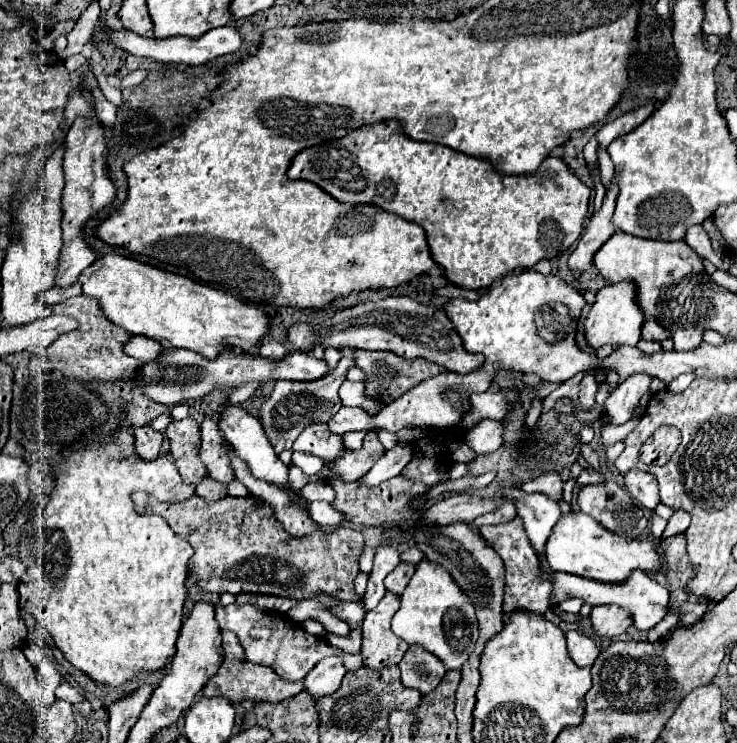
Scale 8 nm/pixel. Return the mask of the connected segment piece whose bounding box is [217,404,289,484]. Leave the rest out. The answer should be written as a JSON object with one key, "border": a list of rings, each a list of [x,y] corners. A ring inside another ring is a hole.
{"border":[[[223,406],[223,410],[219,412],[219,428],[225,436],[225,440],[235,448],[237,456],[249,466],[249,470],[253,472],[255,478],[261,478],[261,480],[267,480],[271,484],[283,484],[287,480],[287,474],[289,474],[289,468],[277,458],[277,454],[273,452],[271,444],[267,442],[265,434],[263,434],[263,428],[259,424],[259,420],[255,416],[251,416],[243,406]]]}

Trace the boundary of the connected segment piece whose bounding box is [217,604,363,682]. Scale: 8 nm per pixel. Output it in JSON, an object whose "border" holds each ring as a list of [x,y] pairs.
{"border":[[[219,604],[217,622],[219,622],[221,630],[231,630],[237,634],[237,638],[245,650],[245,658],[249,662],[269,666],[281,678],[285,678],[289,682],[303,680],[319,660],[323,660],[325,656],[331,656],[331,654],[339,654],[341,658],[345,658],[345,666],[349,668],[349,672],[363,668],[361,654],[345,654],[345,652],[333,648],[331,644],[325,642],[325,638],[305,632],[305,628],[299,622],[291,622],[291,618],[287,618],[281,612],[259,610],[251,604],[243,604],[243,606],[241,604],[229,604],[229,606]]]}

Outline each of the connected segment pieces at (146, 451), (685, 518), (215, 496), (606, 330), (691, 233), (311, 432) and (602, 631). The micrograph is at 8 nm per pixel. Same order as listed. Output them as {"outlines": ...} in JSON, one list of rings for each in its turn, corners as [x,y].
{"outlines":[[[[151,426],[135,428],[135,452],[143,460],[155,460],[161,450],[161,432],[155,432]]],[[[676,510],[667,522],[662,539],[684,533],[689,527],[691,521],[690,515],[683,510]]],[[[211,478],[203,480],[199,486],[197,486],[197,494],[205,500],[219,500],[223,496],[227,496],[227,486],[225,484],[219,484]]],[[[619,282],[619,284],[609,284],[603,290],[597,292],[597,300],[589,310],[589,316],[585,320],[585,336],[587,342],[593,348],[599,348],[603,344],[627,344],[635,346],[641,338],[641,326],[645,322],[645,314],[637,304],[637,286],[635,282]]],[[[702,225],[689,226],[683,242],[685,242],[689,248],[693,248],[701,258],[707,258],[707,256],[713,252],[711,240],[709,240],[709,236],[707,236],[707,232],[703,230]]],[[[311,424],[307,426],[295,440],[293,450],[309,452],[323,460],[335,460],[343,450],[343,440],[339,434],[333,434],[327,424]]],[[[609,604],[609,606],[595,606],[591,612],[591,622],[593,622],[593,630],[599,636],[617,638],[633,624],[633,616],[625,608],[617,604]]]]}

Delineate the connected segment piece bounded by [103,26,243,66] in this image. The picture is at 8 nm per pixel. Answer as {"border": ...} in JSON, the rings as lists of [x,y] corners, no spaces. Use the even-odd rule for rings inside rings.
{"border":[[[223,26],[223,28],[215,28],[215,30],[209,30],[207,34],[203,34],[201,38],[183,38],[183,36],[175,36],[175,38],[165,38],[165,40],[157,40],[157,38],[151,38],[151,36],[139,36],[135,32],[129,32],[125,28],[105,28],[103,32],[103,40],[113,44],[115,48],[119,50],[125,50],[133,56],[139,56],[139,58],[151,58],[151,60],[157,60],[161,64],[167,64],[167,62],[177,62],[177,64],[189,64],[189,66],[199,66],[199,64],[205,64],[207,60],[213,60],[217,56],[223,56],[223,54],[229,54],[229,52],[235,52],[241,48],[241,34],[237,28],[233,26]]]}

